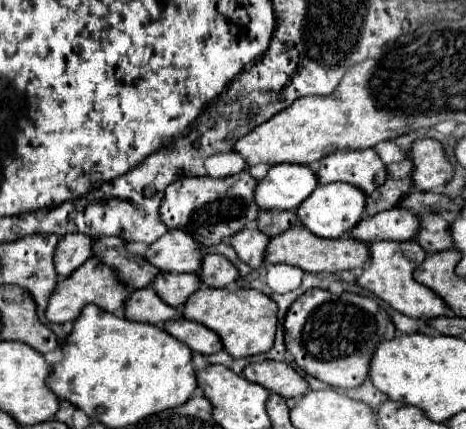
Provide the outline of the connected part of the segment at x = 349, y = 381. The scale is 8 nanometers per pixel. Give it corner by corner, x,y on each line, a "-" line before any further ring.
308,290
304,292
288,310
284,318
284,338
290,354
294,356
296,364
310,376
316,376
318,380
334,386
334,388
354,388
360,386
368,374
370,374
370,362
374,356
376,346
386,340
394,338
396,328
390,320
390,316
378,306
378,302
370,296
354,294
354,292
342,292
342,294
330,294
328,290

